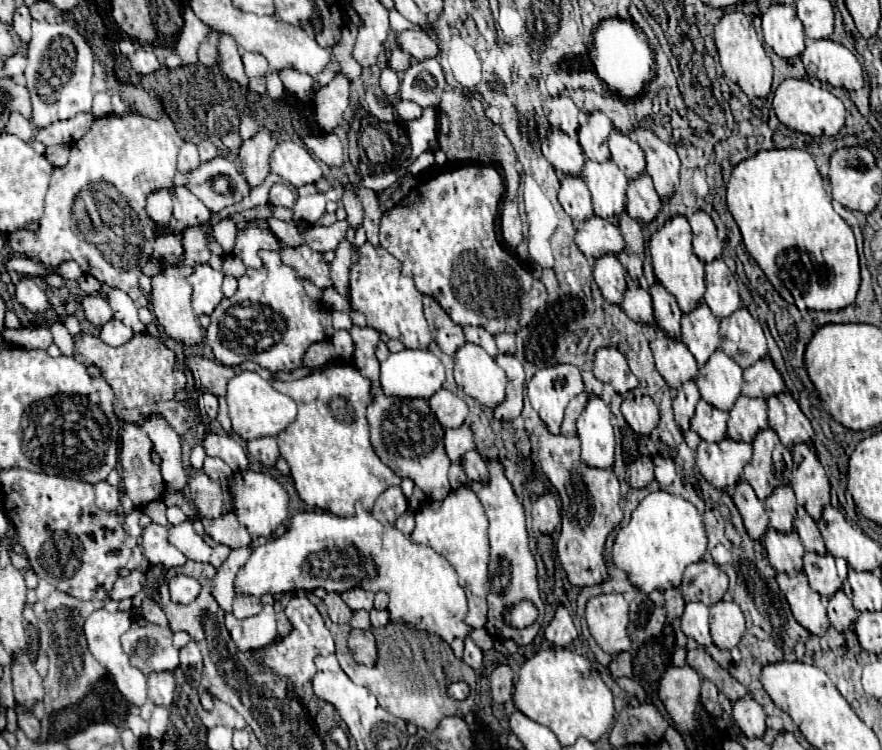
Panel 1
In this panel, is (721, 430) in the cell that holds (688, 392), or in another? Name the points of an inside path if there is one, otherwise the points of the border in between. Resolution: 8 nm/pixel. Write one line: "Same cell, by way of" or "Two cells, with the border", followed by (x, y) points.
Two cells, with the border (690, 429), (690, 422), (693, 418), (693, 415), (695, 414), (697, 403), (702, 398)

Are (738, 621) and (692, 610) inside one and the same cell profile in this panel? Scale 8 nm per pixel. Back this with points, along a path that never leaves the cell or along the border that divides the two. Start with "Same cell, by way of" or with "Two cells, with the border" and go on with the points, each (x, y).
Two cells, with the border (710, 606), (709, 623), (711, 637), (713, 638), (712, 643)

